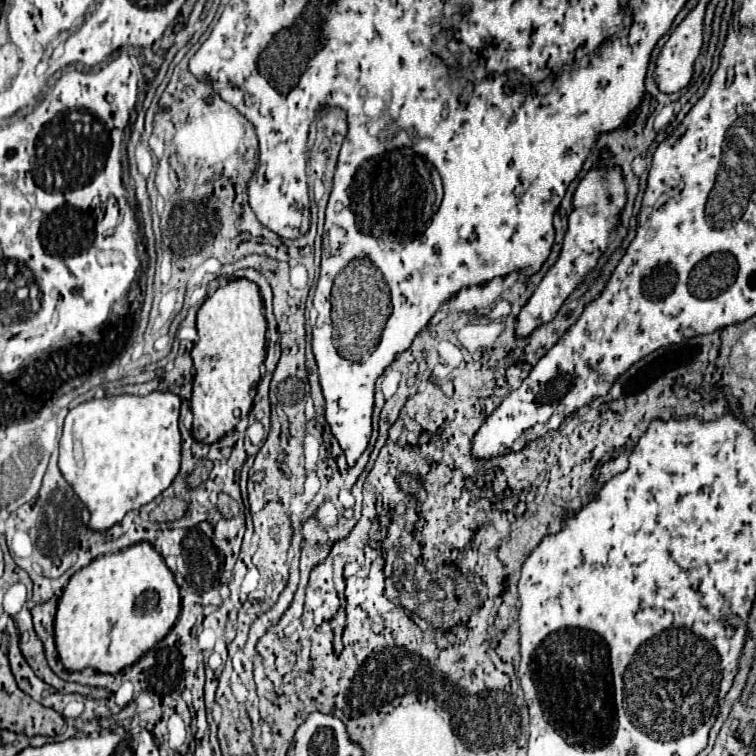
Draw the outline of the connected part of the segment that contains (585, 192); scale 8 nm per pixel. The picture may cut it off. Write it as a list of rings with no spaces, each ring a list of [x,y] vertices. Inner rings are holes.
[[[619,168],[609,170],[593,170],[589,172],[575,190],[573,196],[573,214],[569,216],[569,230],[563,240],[563,250],[557,262],[543,276],[541,284],[529,298],[529,302],[521,308],[515,320],[515,336],[527,338],[537,326],[553,320],[567,300],[567,296],[581,284],[581,280],[589,274],[589,270],[597,264],[599,256],[605,252],[609,236],[619,222],[619,212],[625,206],[625,182]]]

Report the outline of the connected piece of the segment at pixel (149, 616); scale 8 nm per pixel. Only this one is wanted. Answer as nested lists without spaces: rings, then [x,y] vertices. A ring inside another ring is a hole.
[[[149,542],[133,544],[115,554],[103,554],[95,558],[89,566],[73,574],[63,596],[59,598],[55,616],[55,646],[59,660],[69,672],[93,668],[97,672],[121,672],[123,668],[135,664],[145,652],[149,652],[157,642],[161,642],[173,628],[177,616],[181,614],[181,596],[173,572],[167,568],[163,556],[155,552]]]

